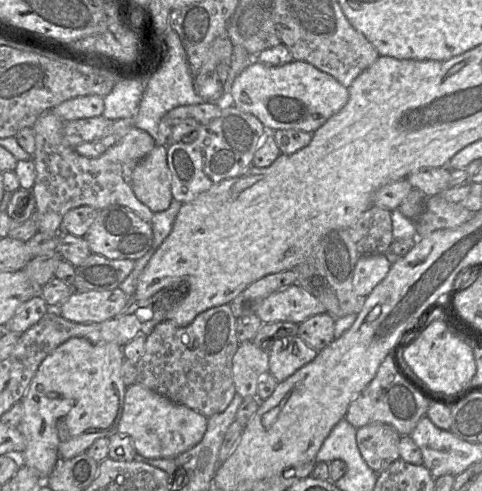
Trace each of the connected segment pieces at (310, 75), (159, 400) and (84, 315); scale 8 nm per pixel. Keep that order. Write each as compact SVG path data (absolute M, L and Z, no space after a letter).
M253 60L235 78L231 87L231 96L234 106L243 112L256 116L268 132L294 129L313 133L346 105L349 92L348 88L341 85L334 77L309 62L293 60L281 66L270 66Z
M140 384L127 386L117 433L132 440L138 455L149 459L174 458L198 444L207 429L207 417L174 403Z
M116 288L107 291L77 291L56 309L67 320L80 323L99 323L113 318L122 312L132 297Z

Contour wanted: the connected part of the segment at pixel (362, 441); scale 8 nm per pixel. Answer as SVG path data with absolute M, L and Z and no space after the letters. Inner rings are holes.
M371 423L356 431L356 442L367 465L376 473L386 469L399 459L401 435L390 425Z

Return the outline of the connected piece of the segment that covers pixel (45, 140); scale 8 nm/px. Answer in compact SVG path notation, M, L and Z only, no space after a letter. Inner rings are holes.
M51 110L44 111L32 126L35 138L32 160L36 170L32 191L36 201L38 232L58 234L62 231L63 216L79 206L90 206L98 211L111 205L124 206L142 220L152 223L153 212L137 199L131 181L136 165L155 147L154 139L147 132L132 127L101 156L87 158L68 145L63 138L62 128L63 121Z

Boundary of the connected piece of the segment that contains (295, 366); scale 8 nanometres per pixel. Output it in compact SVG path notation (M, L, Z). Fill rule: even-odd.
M294 336L285 341L285 346L281 343L273 345L269 351L269 370L278 382L282 382L294 374L298 369L310 363L318 354L318 351L308 346L301 338Z

